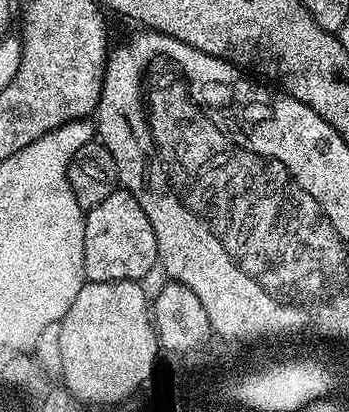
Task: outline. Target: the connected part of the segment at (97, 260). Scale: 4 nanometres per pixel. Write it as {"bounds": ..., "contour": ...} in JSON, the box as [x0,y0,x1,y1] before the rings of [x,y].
{"bounds":[83,190,159,282],"contour":[[[116,190],[113,194],[109,194],[109,198],[105,198],[105,202],[97,202],[97,206],[86,209],[83,217],[85,222],[85,266],[83,267],[83,275],[90,282],[117,282],[118,280],[134,280],[136,282],[146,281],[146,276],[150,274],[159,264],[159,251],[157,250],[157,234],[153,234],[153,226],[149,226],[149,218],[145,218],[145,210],[141,210],[141,202],[137,202],[137,198],[133,198],[133,194],[129,194],[125,190]]]}

